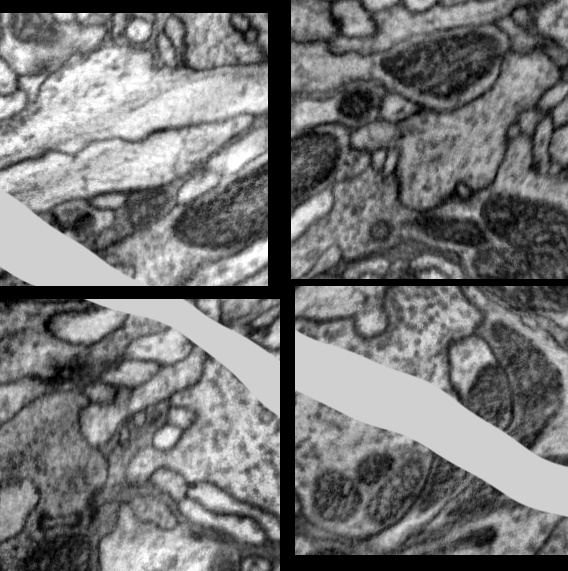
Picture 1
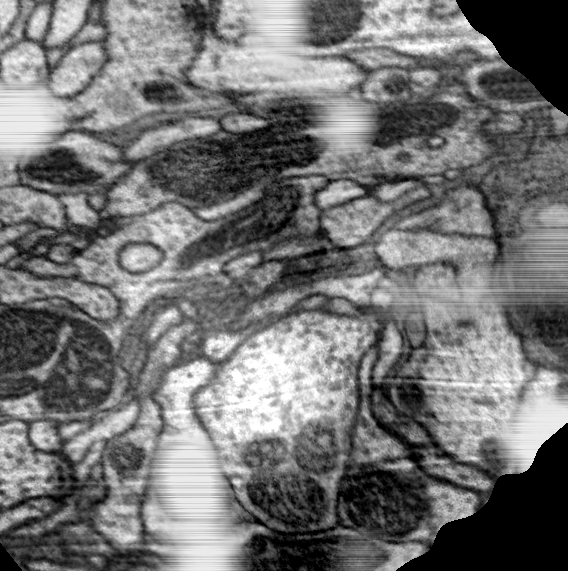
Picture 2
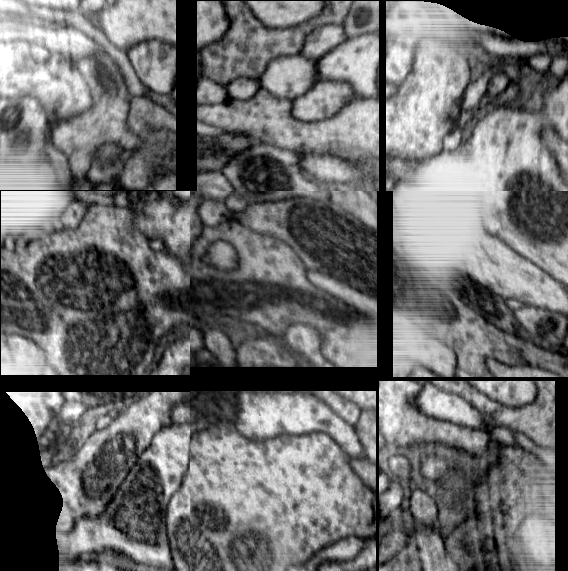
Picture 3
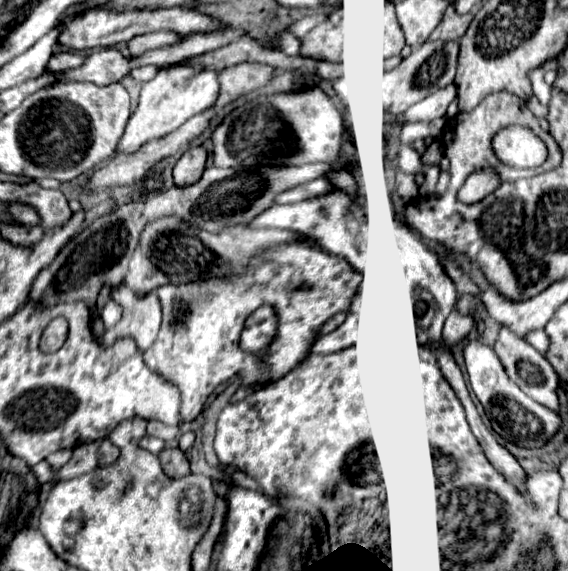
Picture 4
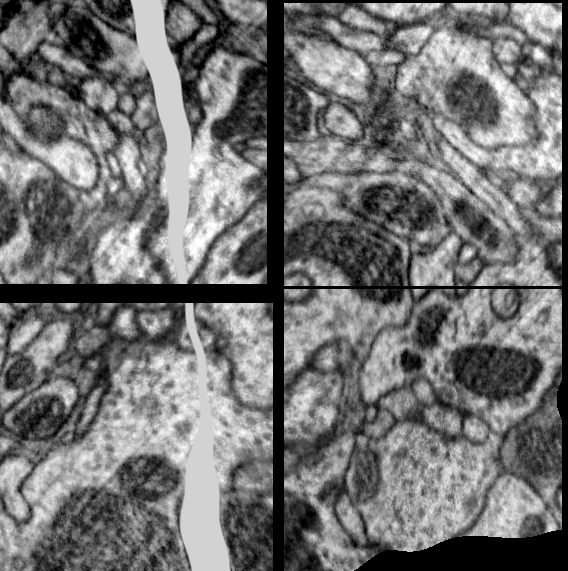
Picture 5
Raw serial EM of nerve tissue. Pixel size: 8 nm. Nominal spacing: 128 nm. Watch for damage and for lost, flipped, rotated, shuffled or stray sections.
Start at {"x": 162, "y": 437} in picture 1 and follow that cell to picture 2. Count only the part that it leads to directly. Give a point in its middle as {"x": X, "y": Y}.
{"x": 381, "y": 299}

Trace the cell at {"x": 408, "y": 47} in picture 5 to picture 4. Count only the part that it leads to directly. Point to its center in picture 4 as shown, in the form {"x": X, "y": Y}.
{"x": 68, "y": 61}

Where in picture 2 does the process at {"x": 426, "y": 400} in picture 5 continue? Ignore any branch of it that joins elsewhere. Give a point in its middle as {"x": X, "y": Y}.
{"x": 459, "y": 396}

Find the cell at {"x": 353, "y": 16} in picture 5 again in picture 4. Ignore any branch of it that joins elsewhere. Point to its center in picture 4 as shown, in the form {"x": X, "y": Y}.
{"x": 148, "y": 42}

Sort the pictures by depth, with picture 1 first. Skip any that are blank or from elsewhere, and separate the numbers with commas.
1, 3, 2, 4, 5

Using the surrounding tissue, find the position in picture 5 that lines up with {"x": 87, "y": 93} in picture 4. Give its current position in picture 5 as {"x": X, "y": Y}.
{"x": 428, "y": 63}

